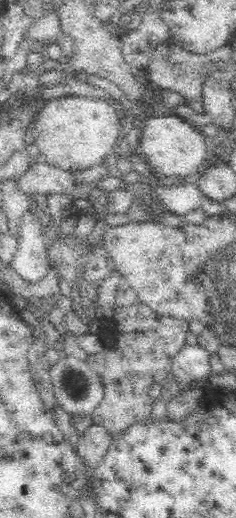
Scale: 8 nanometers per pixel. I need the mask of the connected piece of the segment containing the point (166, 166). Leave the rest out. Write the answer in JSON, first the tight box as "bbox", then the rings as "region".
{"bbox":[138,115,206,178],"region":[[[148,115],[141,123],[142,132],[138,148],[151,167],[157,169],[158,176],[188,178],[202,172],[206,163],[205,136],[192,121],[177,115]]]}

